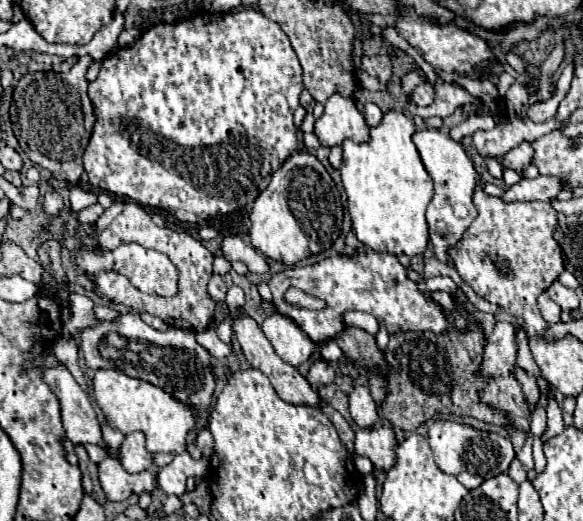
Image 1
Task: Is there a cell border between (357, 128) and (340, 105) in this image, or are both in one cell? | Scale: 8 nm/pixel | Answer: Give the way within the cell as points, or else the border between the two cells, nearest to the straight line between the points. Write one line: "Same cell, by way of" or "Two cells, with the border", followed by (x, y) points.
Same cell, by way of (353, 120)

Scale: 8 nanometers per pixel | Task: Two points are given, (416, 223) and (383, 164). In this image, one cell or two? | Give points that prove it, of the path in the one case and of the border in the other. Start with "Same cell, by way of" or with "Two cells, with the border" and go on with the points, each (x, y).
Same cell, by way of (419, 218)

